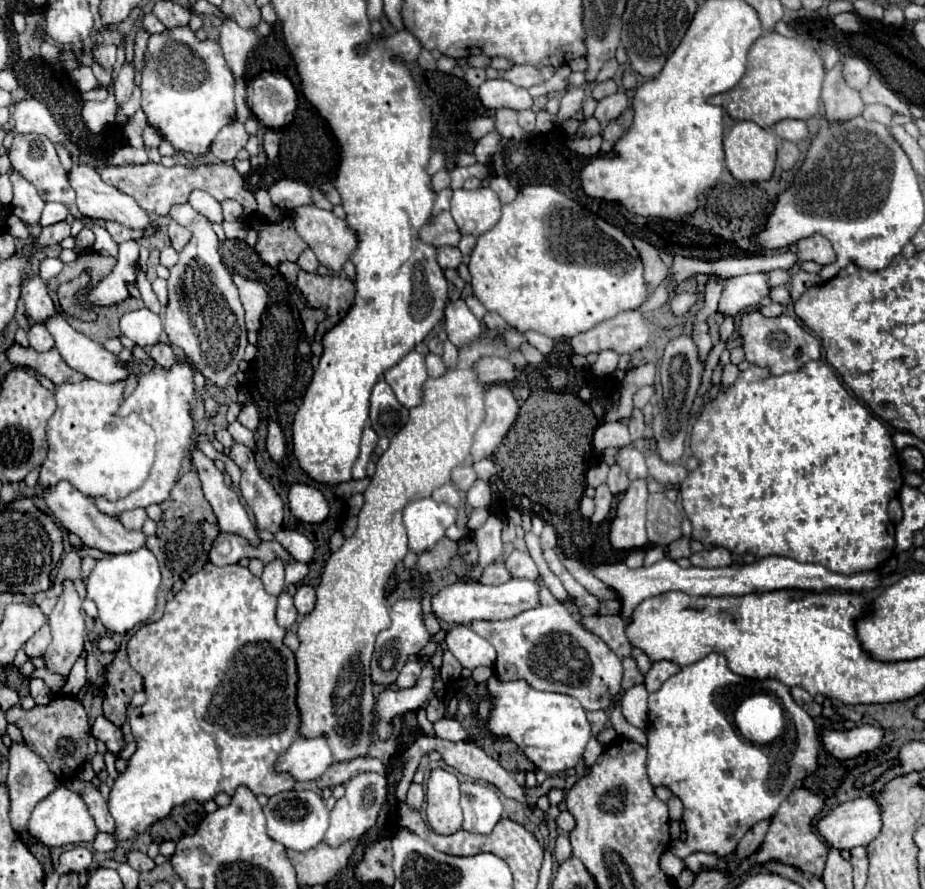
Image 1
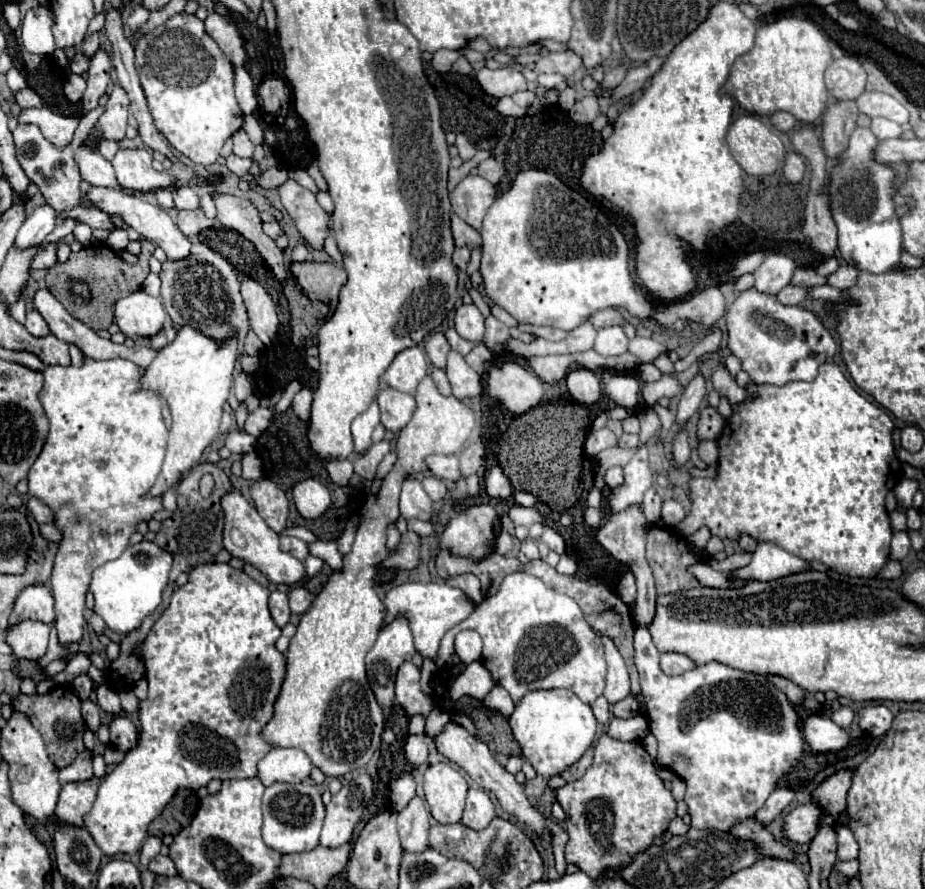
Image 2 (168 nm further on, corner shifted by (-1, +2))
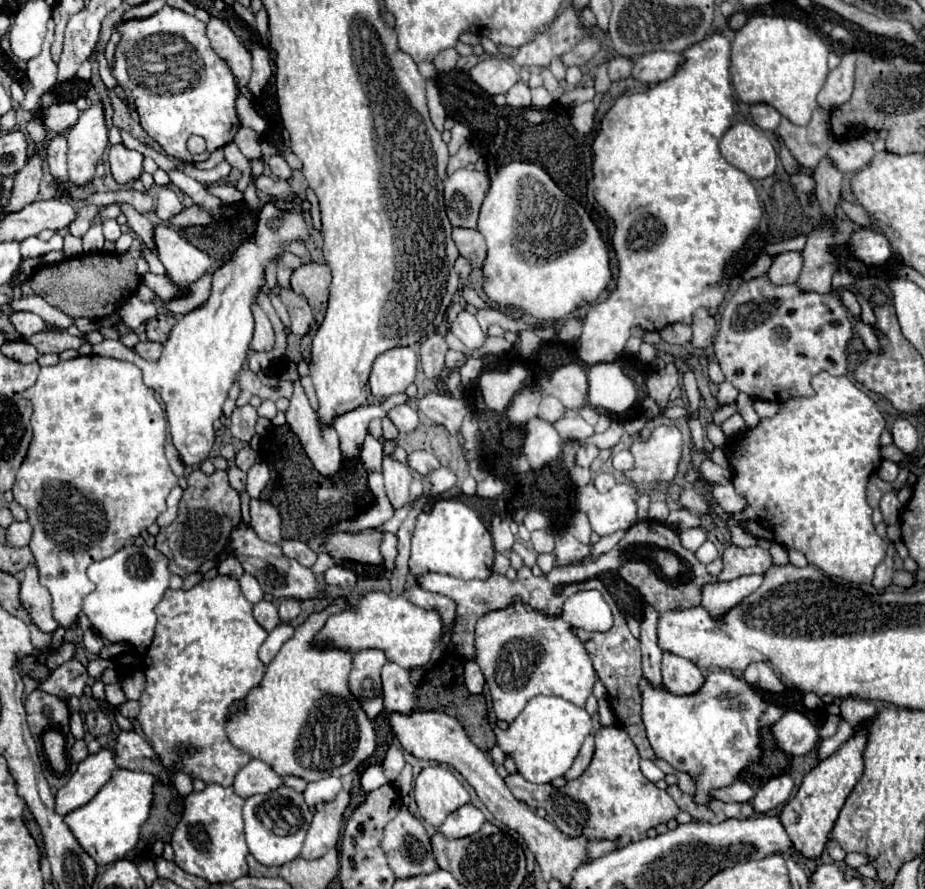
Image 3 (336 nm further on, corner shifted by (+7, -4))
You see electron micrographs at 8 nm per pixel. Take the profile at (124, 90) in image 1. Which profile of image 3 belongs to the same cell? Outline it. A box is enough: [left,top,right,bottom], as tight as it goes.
[67,104,107,186]

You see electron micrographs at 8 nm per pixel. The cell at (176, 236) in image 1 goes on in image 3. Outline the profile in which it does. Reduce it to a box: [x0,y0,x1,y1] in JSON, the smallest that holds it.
[171,204,211,228]

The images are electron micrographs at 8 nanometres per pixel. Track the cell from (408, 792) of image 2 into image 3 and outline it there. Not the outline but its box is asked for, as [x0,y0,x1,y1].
[361,766,389,792]

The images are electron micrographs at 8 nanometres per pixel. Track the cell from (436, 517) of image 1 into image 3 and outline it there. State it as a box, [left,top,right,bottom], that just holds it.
[383,440,413,508]

